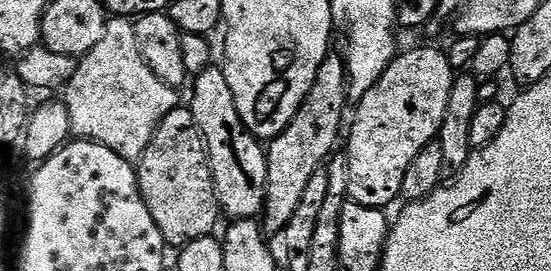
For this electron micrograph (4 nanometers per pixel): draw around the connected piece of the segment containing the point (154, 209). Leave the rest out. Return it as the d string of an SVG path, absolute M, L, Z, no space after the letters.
M178 107L158 123L154 135L147 145L146 151L135 162L136 178L142 199L146 207L150 207L150 215L154 215L154 223L158 223L158 231L162 231L165 246L183 247L194 239L215 234L216 224L222 218L220 200L214 187L212 168L208 162L208 148L204 146L202 131L198 131L198 123L194 123L191 108Z

